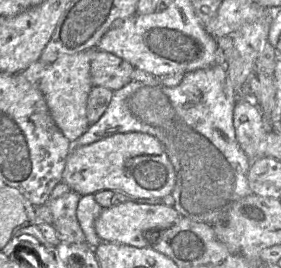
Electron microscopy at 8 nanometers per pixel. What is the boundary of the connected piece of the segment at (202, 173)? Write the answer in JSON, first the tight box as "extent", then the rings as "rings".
{"extent":[72,53,252,225],"rings":[[[221,53],[220,63],[185,74],[176,87],[166,87],[159,78],[154,78],[145,82],[130,81],[121,89],[113,91],[105,113],[72,142],[72,146],[89,145],[117,133],[141,132],[154,136],[162,144],[175,171],[176,183],[171,193],[175,200],[173,207],[180,216],[214,225],[223,219],[233,202],[250,194],[248,172],[252,161],[239,146],[233,125],[233,110],[237,98]]]}

